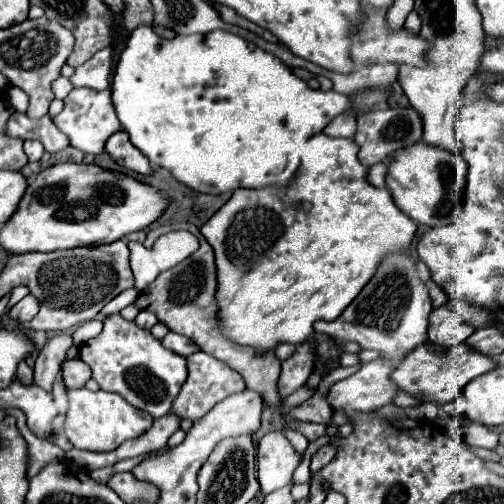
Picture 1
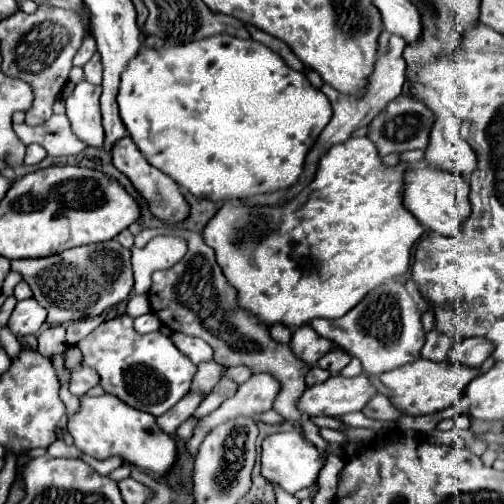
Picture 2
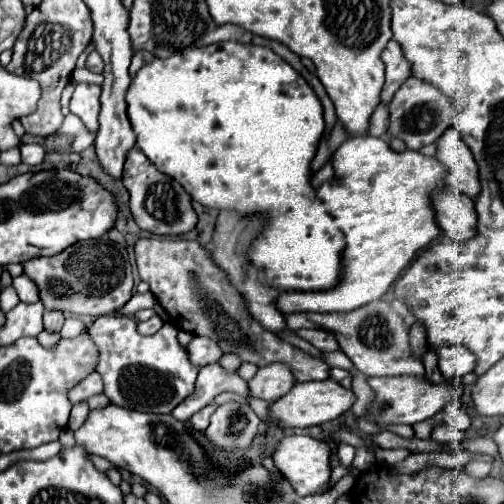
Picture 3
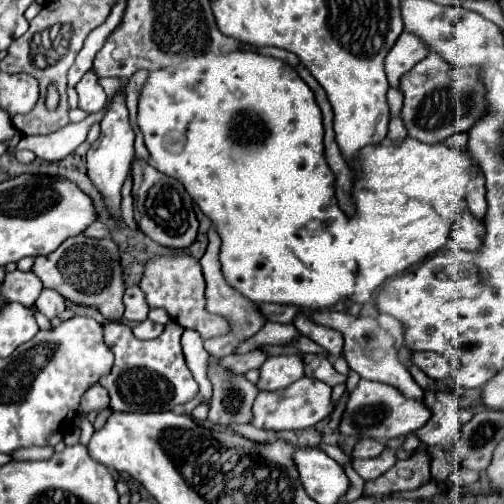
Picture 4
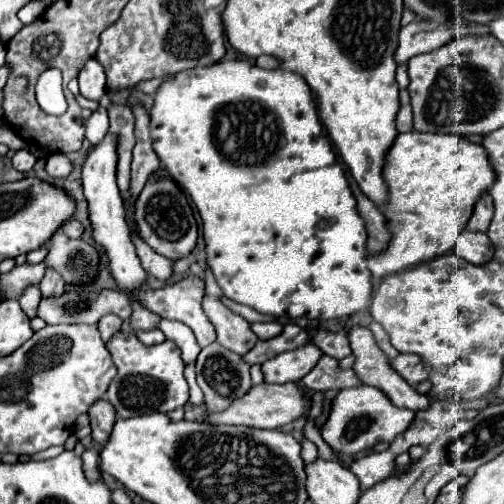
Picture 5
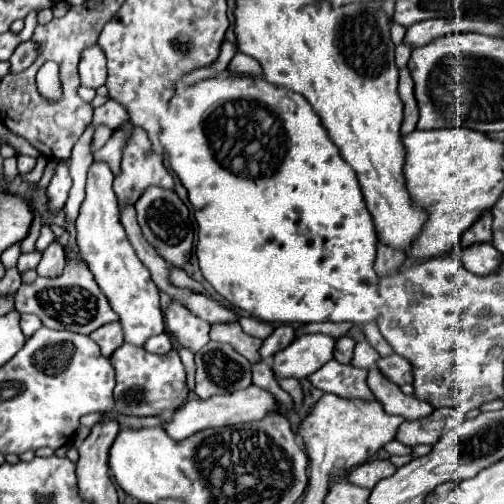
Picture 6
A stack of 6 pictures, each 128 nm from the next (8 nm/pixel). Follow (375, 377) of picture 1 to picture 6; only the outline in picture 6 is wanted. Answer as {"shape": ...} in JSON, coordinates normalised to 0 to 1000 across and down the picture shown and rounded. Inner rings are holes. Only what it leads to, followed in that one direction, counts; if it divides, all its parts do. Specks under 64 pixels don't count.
{"shape":[[[512,766],[484,770],[476,778],[460,782],[440,782],[440,786],[417,786],[409,794],[373,794],[361,802],[317,849],[333,865],[353,865],[353,873],[369,873],[373,865],[385,865],[389,857],[413,853],[413,849],[440,849],[440,845],[464,845],[476,837],[500,837],[500,833],[520,833],[536,813],[552,813],[552,798],[544,786]]]}

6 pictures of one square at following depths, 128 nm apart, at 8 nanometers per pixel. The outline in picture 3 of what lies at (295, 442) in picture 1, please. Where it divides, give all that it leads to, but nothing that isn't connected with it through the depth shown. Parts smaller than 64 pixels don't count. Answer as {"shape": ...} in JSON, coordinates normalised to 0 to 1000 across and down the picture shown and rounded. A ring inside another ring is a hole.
{"shape":[[[282,472],[270,480],[270,524],[278,552],[298,567],[298,579],[333,619],[337,639],[357,655],[389,667],[429,671],[444,698],[464,698],[480,710],[480,718],[500,718],[512,730],[536,718],[567,718],[591,758],[655,750],[655,726],[643,714],[631,714],[548,671],[544,659],[524,655],[492,627],[492,619],[484,619],[476,587],[468,587],[468,579],[444,563],[444,548],[437,548],[437,540],[429,540],[413,516],[413,492],[401,492],[393,480],[357,472]]]}

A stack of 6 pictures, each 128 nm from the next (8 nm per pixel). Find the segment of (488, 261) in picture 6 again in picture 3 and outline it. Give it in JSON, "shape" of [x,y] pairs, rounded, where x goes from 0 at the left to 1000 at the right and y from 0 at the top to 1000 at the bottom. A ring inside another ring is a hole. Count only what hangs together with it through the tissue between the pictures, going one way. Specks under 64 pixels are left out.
{"shape":[[[869,381],[861,385],[861,417],[873,452],[901,480],[925,480],[948,464],[948,429],[940,417],[940,397],[913,389],[909,381]]]}

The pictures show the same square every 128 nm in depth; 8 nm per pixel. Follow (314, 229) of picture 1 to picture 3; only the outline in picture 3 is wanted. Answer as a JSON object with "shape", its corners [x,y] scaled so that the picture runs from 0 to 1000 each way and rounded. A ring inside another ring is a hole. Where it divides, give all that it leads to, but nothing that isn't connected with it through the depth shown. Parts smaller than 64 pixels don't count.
{"shape":[[[714,270],[690,274],[683,286],[675,286],[671,302],[659,310],[659,325],[667,337],[663,357],[623,377],[627,389],[635,389],[639,413],[667,433],[671,452],[683,460],[687,492],[679,500],[679,556],[667,571],[659,571],[659,579],[552,579],[548,611],[556,619],[698,619],[722,603],[734,603],[738,595],[754,595],[798,536],[813,528],[829,496],[845,492],[877,464],[857,413],[857,389],[873,373],[889,373],[889,365],[881,325],[873,325],[865,310],[841,310],[829,298],[782,302],[758,274]]]}

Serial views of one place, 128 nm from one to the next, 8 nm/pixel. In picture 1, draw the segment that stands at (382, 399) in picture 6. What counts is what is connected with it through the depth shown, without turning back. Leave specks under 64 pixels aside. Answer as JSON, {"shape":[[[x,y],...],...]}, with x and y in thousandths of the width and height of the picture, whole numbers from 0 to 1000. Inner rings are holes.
{"shape":[[[810,504],[770,508],[754,524],[746,548],[722,567],[714,587],[659,639],[631,635],[623,643],[627,663],[647,663],[663,675],[706,679],[722,694],[750,694],[762,714],[794,718],[821,690],[849,675],[849,627],[857,619],[857,595],[841,560],[825,548],[825,524]]]}

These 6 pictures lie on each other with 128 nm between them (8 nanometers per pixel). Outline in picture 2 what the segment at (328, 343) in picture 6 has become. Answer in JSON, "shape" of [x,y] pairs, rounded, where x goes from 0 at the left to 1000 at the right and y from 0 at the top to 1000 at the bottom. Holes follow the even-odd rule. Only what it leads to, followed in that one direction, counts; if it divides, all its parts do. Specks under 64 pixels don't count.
{"shape":[[[504,742],[492,758],[476,762],[472,778],[460,790],[452,790],[437,810],[429,810],[421,821],[413,821],[397,833],[397,845],[389,849],[385,865],[373,873],[373,893],[381,901],[389,901],[397,873],[429,841],[440,841],[440,837],[468,829],[468,825],[508,825],[524,813],[536,813],[552,778],[556,778],[556,762],[544,746]]]}

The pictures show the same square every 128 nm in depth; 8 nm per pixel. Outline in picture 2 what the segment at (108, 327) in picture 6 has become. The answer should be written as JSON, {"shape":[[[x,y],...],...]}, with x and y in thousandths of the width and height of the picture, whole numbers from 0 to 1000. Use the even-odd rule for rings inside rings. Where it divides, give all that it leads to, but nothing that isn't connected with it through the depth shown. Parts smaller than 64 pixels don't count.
{"shape":[[[226,472],[198,484],[139,492],[91,512],[24,516],[24,536],[44,544],[44,552],[63,571],[71,599],[91,611],[95,643],[127,643],[198,627],[214,611],[250,595],[266,567],[258,496]]]}

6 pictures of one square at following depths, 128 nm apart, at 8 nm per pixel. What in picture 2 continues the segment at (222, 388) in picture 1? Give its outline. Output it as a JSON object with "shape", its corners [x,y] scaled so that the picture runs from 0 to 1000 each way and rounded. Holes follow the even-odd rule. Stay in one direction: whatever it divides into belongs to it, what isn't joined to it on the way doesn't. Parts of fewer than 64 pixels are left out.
{"shape":[[[425,714],[417,722],[397,722],[393,738],[385,746],[385,758],[381,758],[381,778],[393,774],[393,778],[413,782],[440,742],[444,742],[440,726],[433,726]],[[464,726],[464,730],[448,734],[448,746],[460,750],[468,762],[480,762],[500,746],[500,734],[492,726]]]}

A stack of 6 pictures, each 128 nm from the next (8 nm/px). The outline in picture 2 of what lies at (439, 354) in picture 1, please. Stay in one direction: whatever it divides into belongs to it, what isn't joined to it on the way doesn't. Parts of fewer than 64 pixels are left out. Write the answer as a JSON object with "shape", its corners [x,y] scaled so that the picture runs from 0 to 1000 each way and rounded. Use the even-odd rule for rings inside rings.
{"shape":[[[825,714],[825,722],[794,726],[778,738],[754,742],[754,758],[778,778],[778,802],[810,825],[841,825],[841,821],[865,821],[897,802],[917,786],[925,766],[937,750],[948,746],[948,734],[921,730],[917,722],[889,722],[889,718],[853,718],[853,714]]]}

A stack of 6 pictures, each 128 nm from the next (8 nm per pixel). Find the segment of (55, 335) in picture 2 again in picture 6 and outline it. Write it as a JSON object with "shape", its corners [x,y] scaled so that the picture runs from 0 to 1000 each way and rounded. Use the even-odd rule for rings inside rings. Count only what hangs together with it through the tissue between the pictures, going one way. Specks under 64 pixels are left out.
{"shape":[[[115,472],[87,496],[87,508],[71,532],[83,548],[115,548],[127,532],[127,488],[115,480]]]}

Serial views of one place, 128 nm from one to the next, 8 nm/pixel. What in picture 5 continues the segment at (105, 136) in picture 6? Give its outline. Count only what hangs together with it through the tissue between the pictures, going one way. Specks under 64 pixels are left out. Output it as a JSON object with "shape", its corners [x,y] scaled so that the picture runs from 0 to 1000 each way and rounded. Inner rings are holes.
{"shape":[[[103,306],[91,317],[91,339],[107,353],[131,351],[143,335],[143,321],[125,306]]]}

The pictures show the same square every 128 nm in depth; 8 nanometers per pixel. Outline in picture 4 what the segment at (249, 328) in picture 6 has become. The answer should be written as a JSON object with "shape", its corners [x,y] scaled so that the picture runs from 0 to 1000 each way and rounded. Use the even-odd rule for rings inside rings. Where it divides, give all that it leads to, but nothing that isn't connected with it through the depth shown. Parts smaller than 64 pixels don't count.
{"shape":[[[528,639],[520,647],[520,655],[500,667],[496,675],[488,675],[476,694],[468,694],[472,702],[492,698],[492,694],[508,694],[516,687],[544,687],[544,683],[575,683],[583,671],[591,667],[591,655],[579,643],[548,643],[548,639]]]}

